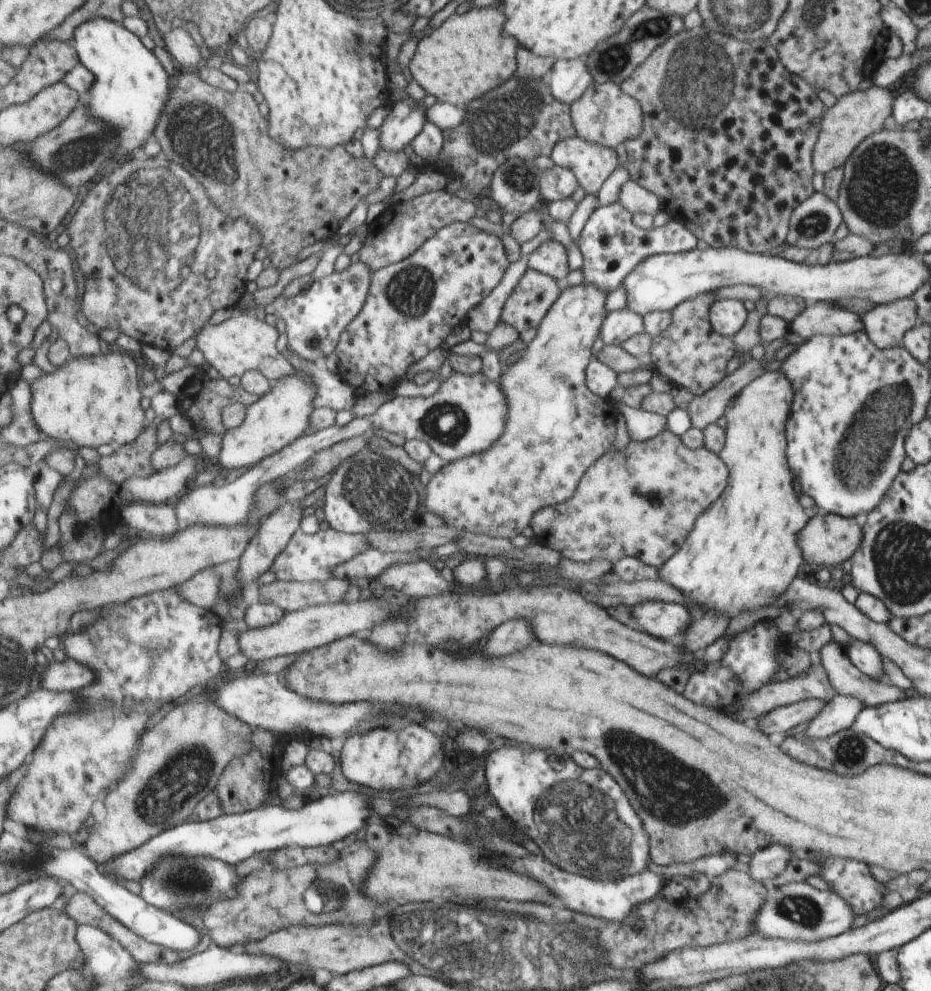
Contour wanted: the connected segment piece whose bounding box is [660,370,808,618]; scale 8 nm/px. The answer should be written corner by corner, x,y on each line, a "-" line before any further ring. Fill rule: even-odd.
780,370
766,371
747,384
728,403
723,414
727,420
725,443
719,452
730,462
730,490
698,519
698,530
692,530
676,553
660,567
660,579
678,587
686,598
709,610
704,615
726,615
728,618
743,610
772,606
789,588
798,574
804,554
796,534
808,524
808,516
798,502
792,486
792,472
786,460
786,432
790,410
794,405
793,383

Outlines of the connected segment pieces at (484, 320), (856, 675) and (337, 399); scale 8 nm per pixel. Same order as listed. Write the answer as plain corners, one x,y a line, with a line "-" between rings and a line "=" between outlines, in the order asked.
522,254
513,263
510,263
509,272
502,278
502,282
472,310
469,318
469,327
480,331
493,331
501,320
501,312
506,300
512,294
523,272
528,268
529,255
=
834,639
814,655
824,667
836,694
859,698
865,706
883,705
904,698
902,689
891,682
875,681
866,676
=
289,347
283,353
296,370
305,370
315,378
316,384
319,386
315,402
317,408
328,406
337,412
354,408
354,403
358,398
356,390
340,374
330,371
323,364
300,358
290,351

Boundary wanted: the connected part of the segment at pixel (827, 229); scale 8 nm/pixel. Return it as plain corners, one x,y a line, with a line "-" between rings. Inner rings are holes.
822,191
818,192
818,194
813,194
812,197
801,202
792,214
792,228
789,232
787,244
801,249
819,249
822,245
834,243
834,232
838,230
838,226
842,224
842,221
843,214
835,201

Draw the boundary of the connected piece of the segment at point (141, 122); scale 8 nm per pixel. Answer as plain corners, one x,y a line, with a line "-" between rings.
102,17
86,21
76,31
74,43
80,53
81,62
90,67
97,76
93,92
85,97
86,104
95,117
114,125
117,131
121,132
123,143
115,157
116,165
120,166
134,160
132,152
142,148
152,138
152,132
155,131
154,134
159,132
162,113
165,112
165,106
174,90
170,87
173,84
172,75
164,69
160,58
153,50
142,42
141,36
131,31
124,23
116,22
114,19

